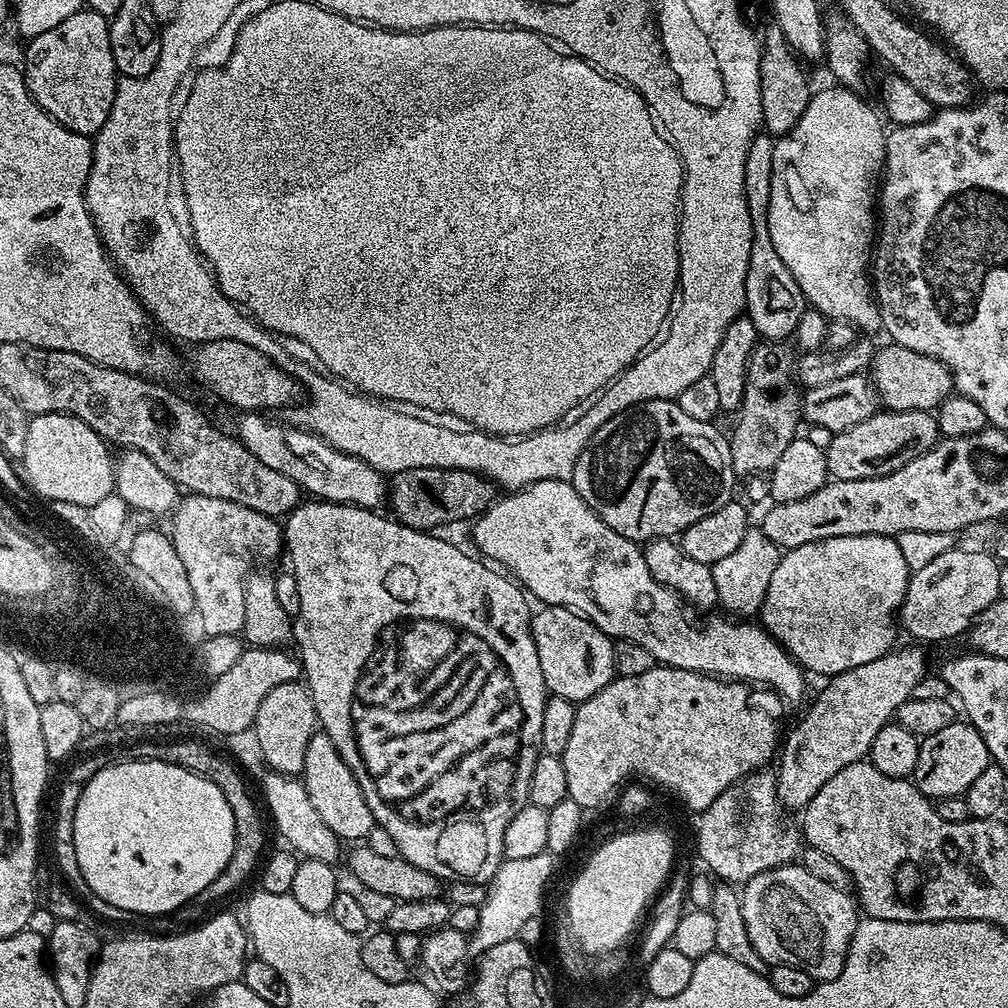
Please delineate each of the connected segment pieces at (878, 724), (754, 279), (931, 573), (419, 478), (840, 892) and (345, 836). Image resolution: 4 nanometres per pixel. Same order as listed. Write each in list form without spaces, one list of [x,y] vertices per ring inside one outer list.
[[[918,644],[899,650],[893,650],[874,662],[856,666],[852,670],[843,671],[842,674],[831,677],[813,702],[804,718],[787,734],[782,742],[776,769],[776,793],[785,809],[802,810],[809,804],[810,799],[832,778],[842,770],[843,766],[852,765],[858,760],[865,759],[874,737],[882,726],[888,724],[897,709],[911,699],[913,690],[918,682],[928,674],[926,668],[925,649]]]
[[[761,130],[750,142],[750,150],[746,150],[746,174],[744,175],[744,193],[746,206],[750,211],[751,220],[751,248],[750,264],[747,266],[746,282],[744,283],[744,301],[746,314],[754,322],[759,337],[770,342],[782,342],[795,333],[802,318],[803,312],[808,308],[807,301],[801,292],[798,282],[790,274],[786,264],[778,255],[770,238],[769,206],[770,186],[774,178],[774,151],[776,140]]]
[[[949,547],[938,554],[934,562],[922,566],[922,570],[908,577],[904,603],[898,609],[898,620],[903,631],[905,628],[913,636],[913,641],[925,645],[935,640],[952,640],[960,635],[963,637],[986,608],[1001,597],[998,590],[1000,566],[1001,561],[991,551],[967,552],[964,548]]]
[[[415,468],[405,472],[397,472],[390,480],[391,515],[407,528],[416,528],[419,532],[440,530],[443,524],[456,524],[459,520],[475,521],[497,499],[498,488],[485,476],[470,470],[454,470],[453,468]]]
[[[796,862],[750,878],[743,885],[740,900],[746,933],[754,950],[769,965],[789,964],[806,970],[813,981],[838,978],[858,923],[857,901],[848,895],[845,889],[822,882],[822,878]]]
[[[317,730],[310,738],[310,746],[306,746],[306,762],[302,773],[302,783],[306,794],[310,794],[310,802],[314,810],[318,810],[318,818],[334,830],[334,834],[341,841],[356,840],[352,842],[364,842],[371,834],[372,828],[377,827],[374,814],[370,806],[366,806],[366,798],[362,794],[362,786],[354,778],[350,766],[342,762],[338,750],[334,750],[334,742],[323,730]]]

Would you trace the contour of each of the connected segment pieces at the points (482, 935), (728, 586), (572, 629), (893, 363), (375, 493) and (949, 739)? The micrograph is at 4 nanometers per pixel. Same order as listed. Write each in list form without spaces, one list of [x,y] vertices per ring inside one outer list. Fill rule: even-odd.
[[[547,851],[534,854],[534,858],[504,860],[490,881],[483,904],[479,905],[480,917],[476,920],[476,933],[470,936],[470,948],[479,954],[498,946],[498,942],[515,940],[521,935],[524,924],[528,924],[540,912],[540,899],[544,887],[552,876],[553,857]]]
[[[749,527],[741,545],[729,557],[711,565],[714,586],[719,596],[717,603],[721,609],[738,618],[757,615],[764,604],[766,590],[778,568],[781,555],[782,550],[776,543],[770,541],[761,527]]]
[[[549,604],[532,617],[532,637],[549,693],[573,702],[588,700],[616,676],[614,640],[579,612]]]
[[[891,342],[885,343],[885,348],[882,346],[875,349],[875,355],[871,360],[870,365],[870,379],[871,384],[876,389],[876,395],[878,397],[879,403],[883,405],[885,409],[889,412],[932,412],[933,410],[939,408],[943,400],[947,400],[949,396],[953,395],[954,385],[952,382],[952,372],[942,363],[938,362],[938,358],[930,358],[926,354],[918,354],[918,350],[910,350],[906,346],[901,344],[893,344]]]
[[[244,414],[239,417],[241,420],[238,439],[246,446],[246,450],[250,450],[250,454],[254,454],[254,458],[278,470],[278,474],[294,478],[294,482],[309,497],[330,500],[334,504],[354,504],[357,508],[373,510],[379,509],[383,500],[385,503],[385,473],[374,470],[366,462],[350,454],[342,454],[342,450],[330,446],[321,436],[284,422],[275,424],[264,416],[267,415]]]
[[[957,722],[938,730],[938,734],[930,734],[921,739],[918,766],[914,766],[911,779],[923,796],[933,802],[939,802],[951,796],[963,797],[970,782],[974,782],[974,778],[978,778],[978,774],[986,770],[988,763],[988,747],[982,734],[978,734],[973,724]]]

